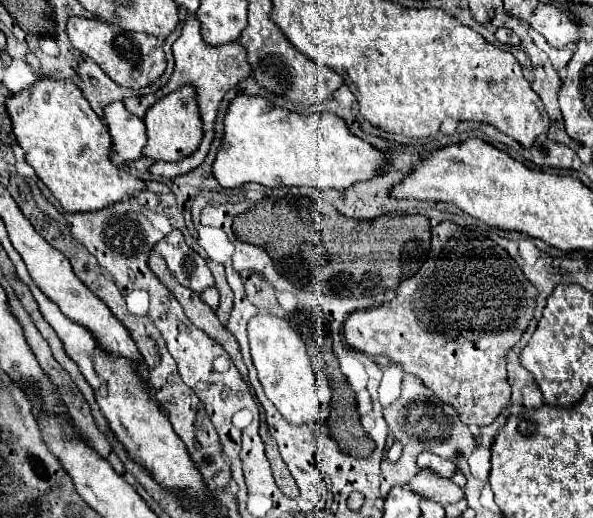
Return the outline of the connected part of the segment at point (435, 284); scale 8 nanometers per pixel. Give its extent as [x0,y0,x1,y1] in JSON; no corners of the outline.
[344,222,536,426]

